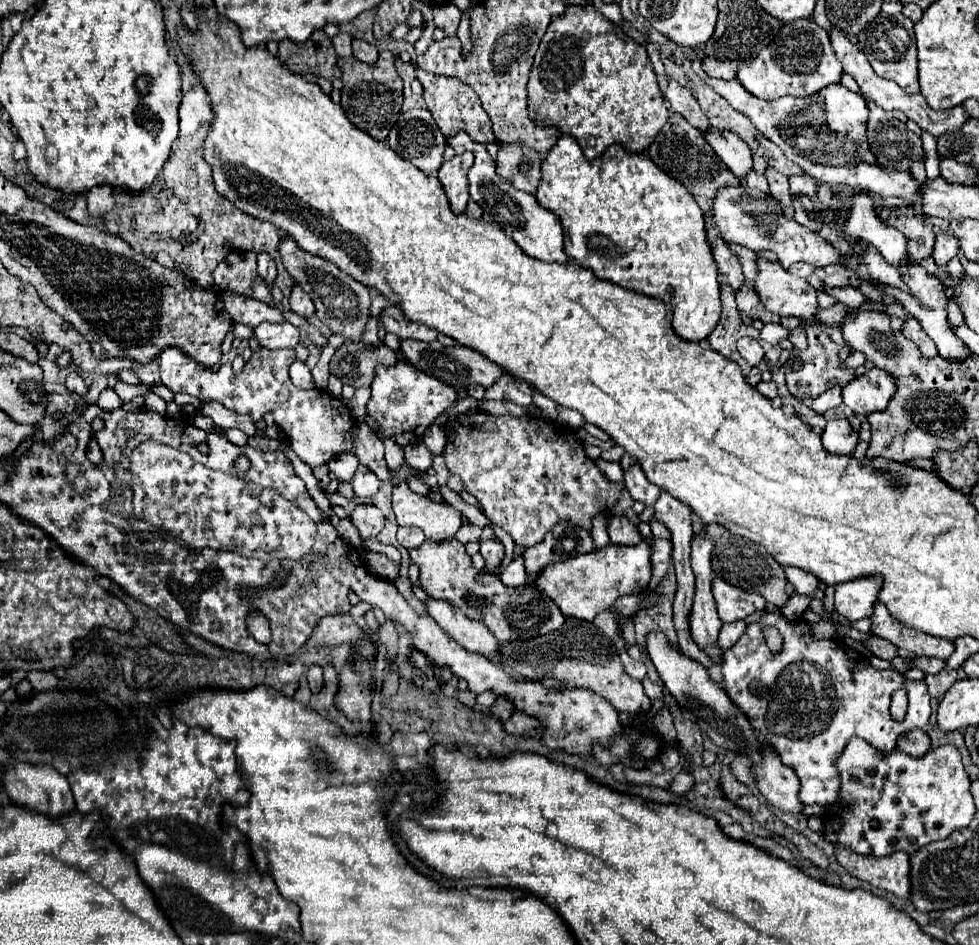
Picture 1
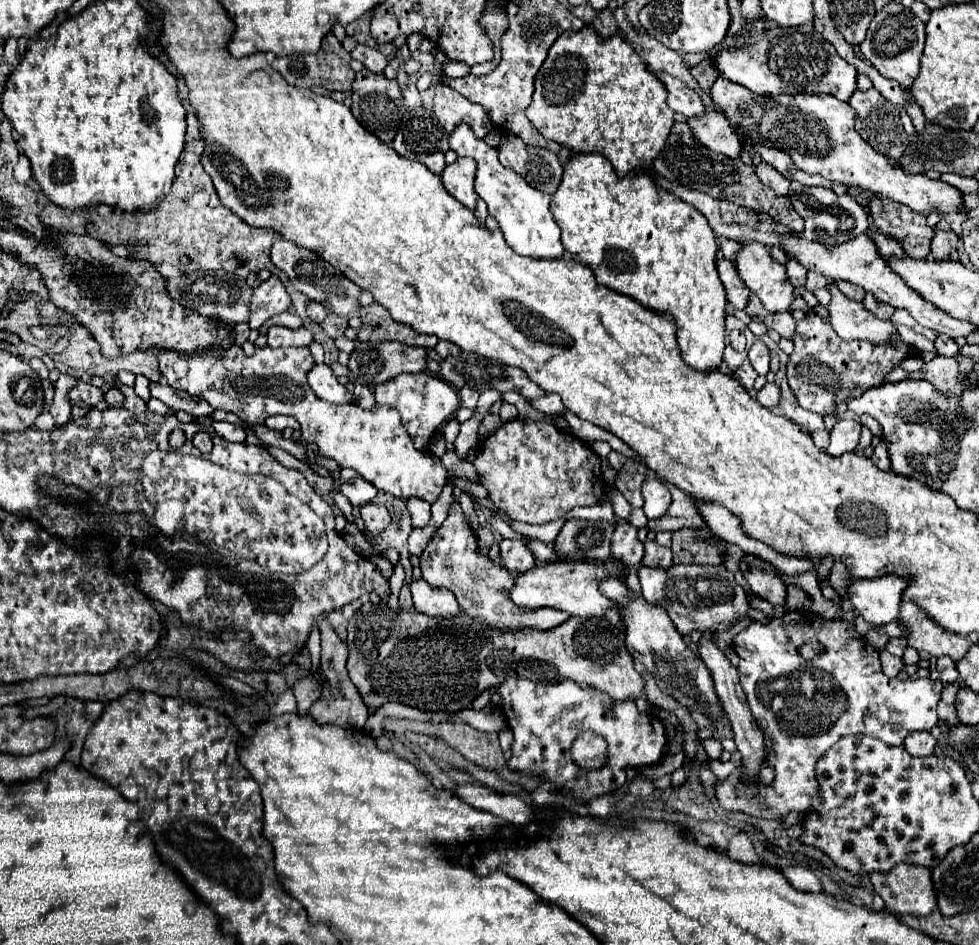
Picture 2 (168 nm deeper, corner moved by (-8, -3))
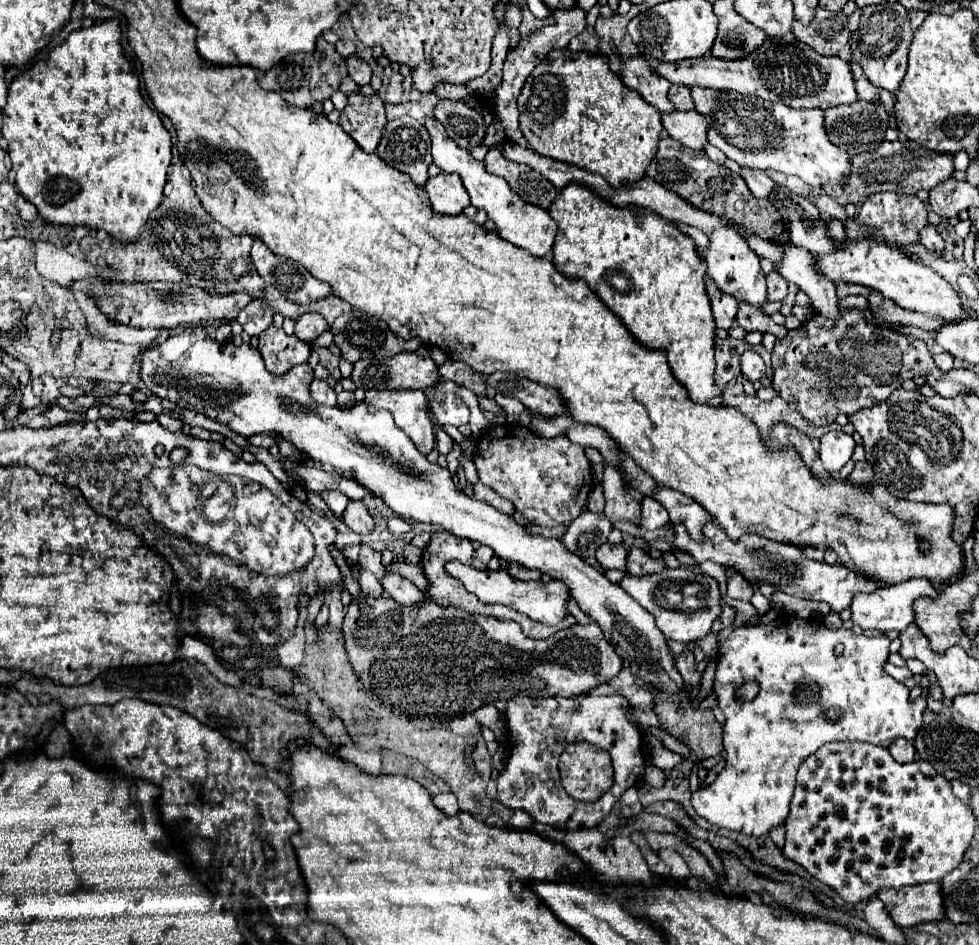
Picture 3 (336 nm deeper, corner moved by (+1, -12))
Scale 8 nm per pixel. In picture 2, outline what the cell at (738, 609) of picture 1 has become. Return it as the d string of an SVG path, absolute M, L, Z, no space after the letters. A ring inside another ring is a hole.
M641 565L638 570L641 584L641 595L649 605L665 607L673 625L681 635L689 635L691 631L727 631L737 621L747 617L751 605L749 595L741 585L737 585L733 573L729 573L723 565L673 565L671 569L651 569Z

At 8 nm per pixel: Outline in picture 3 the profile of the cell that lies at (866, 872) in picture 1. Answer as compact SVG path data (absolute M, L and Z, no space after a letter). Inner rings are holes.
M940 882L906 886L906 890L882 890L878 898L900 928L912 928L922 922L946 918Z

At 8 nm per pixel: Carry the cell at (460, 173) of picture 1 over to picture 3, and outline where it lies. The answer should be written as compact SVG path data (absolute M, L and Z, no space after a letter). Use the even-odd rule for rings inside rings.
M438 174L434 178L428 178L424 190L428 192L436 214L454 216L462 214L462 210L470 206L470 196L466 194L466 188L462 186L458 174Z

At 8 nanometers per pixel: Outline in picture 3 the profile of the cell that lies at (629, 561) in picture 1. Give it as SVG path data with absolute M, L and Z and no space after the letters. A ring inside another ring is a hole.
M454 560L446 564L446 572L454 578L458 578L464 588L472 594L476 594L480 598L480 602L484 604L504 604L524 616L528 616L530 620L554 626L558 624L564 616L566 616L566 600L570 598L570 590L566 590L566 586L562 586L562 582L554 582L554 580L538 580L538 582L524 582L518 580L514 576L510 576L506 570L476 570L472 566L464 566L462 562Z

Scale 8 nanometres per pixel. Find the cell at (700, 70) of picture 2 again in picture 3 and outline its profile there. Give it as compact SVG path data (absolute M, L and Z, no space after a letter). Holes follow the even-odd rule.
M670 86L668 100L674 104L676 110L682 110L682 112L694 108L694 102L690 98L690 88L684 88L684 86Z

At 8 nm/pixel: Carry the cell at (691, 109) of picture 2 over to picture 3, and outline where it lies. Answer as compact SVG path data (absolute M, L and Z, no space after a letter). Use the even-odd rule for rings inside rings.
M634 54L624 60L620 78L630 90L636 90L648 104L652 104L660 112L670 112L674 108L666 98L670 84L664 78L654 78L654 74L650 74L650 64L642 56Z

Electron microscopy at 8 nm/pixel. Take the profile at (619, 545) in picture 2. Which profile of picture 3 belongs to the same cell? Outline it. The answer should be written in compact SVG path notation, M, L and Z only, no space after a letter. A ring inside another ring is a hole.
M606 542L596 550L596 562L602 566L602 570L626 570L626 546L624 544L610 544Z

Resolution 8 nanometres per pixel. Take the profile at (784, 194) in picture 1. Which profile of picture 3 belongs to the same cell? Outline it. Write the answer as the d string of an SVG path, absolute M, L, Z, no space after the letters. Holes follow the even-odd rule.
M742 168L742 178L744 182L748 184L750 192L756 196L756 198L768 198L768 194L772 192L774 188L774 182L772 178L764 172L764 170L754 170L754 168Z

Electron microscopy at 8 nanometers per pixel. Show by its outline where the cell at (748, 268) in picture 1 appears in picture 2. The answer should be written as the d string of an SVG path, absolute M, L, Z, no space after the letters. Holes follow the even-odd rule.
M723 239L723 241L721 241L721 245L723 245L723 255L725 255L727 259L731 259L731 261L735 261L737 253L743 249L743 245L741 245L741 243L731 241L731 239Z

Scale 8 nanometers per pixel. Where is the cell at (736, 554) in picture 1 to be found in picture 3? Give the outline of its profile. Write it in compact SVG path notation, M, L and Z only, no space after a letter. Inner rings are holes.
M730 568L726 570L726 586L728 586L726 594L736 600L750 600L754 594L752 586L736 570L730 570Z

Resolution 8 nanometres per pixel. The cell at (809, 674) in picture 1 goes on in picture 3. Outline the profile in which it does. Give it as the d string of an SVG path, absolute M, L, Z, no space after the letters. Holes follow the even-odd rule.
M782 614L768 626L734 628L720 644L712 686L716 702L726 716L726 766L718 772L716 780L706 790L698 790L692 796L694 810L720 828L762 836L768 834L774 826L784 824L790 810L788 802L796 784L796 770L822 744L834 740L858 740L886 748L890 742L894 742L894 738L900 736L914 740L922 726L926 698L918 696L916 702L910 702L910 690L884 672L884 664L890 656L888 646L890 638L886 636L870 638L864 634L854 634L848 628L830 630L820 620L798 618L792 614ZM836 644L844 644L844 654L834 654ZM750 680L760 684L758 696L750 702L736 702L734 692Z

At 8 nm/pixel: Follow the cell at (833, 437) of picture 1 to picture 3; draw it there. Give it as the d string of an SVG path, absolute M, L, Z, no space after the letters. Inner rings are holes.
M830 430L820 438L818 456L828 474L840 472L840 468L852 458L854 452L854 438L844 434L842 430Z

